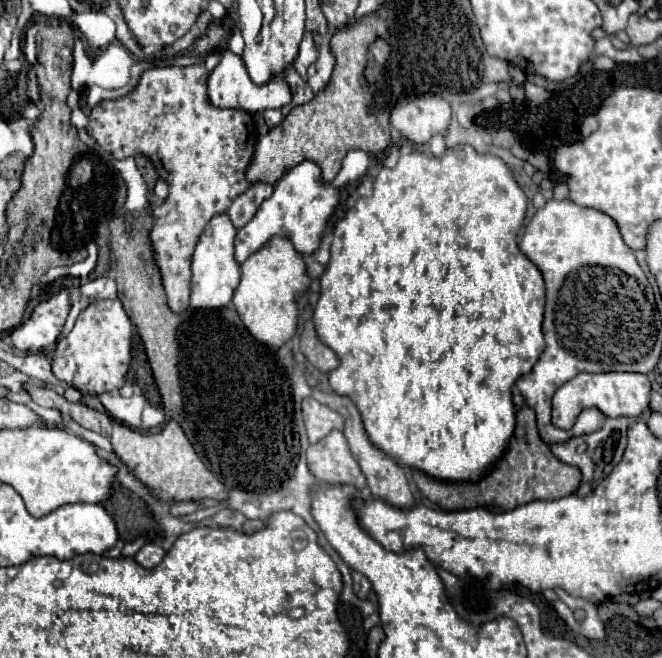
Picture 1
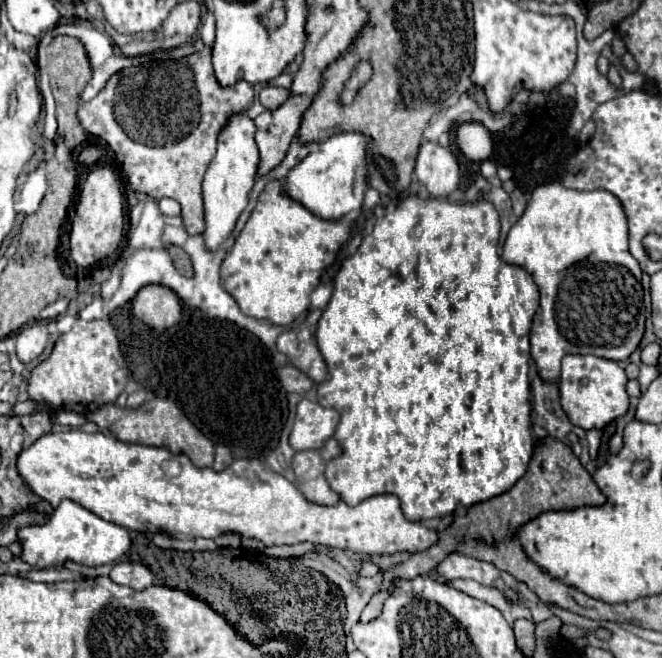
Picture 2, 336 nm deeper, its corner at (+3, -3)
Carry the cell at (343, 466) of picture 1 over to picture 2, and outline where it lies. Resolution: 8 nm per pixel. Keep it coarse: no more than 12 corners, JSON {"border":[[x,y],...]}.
{"border":[[330,437],[322,449],[292,459],[302,495],[318,505],[340,501],[324,479],[326,463],[340,455]]}

